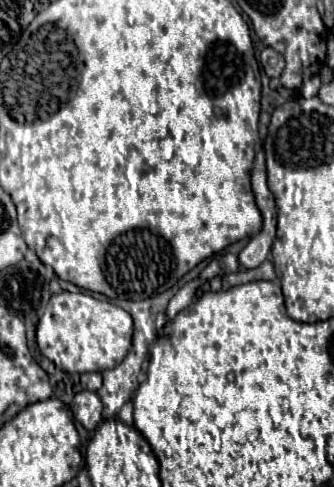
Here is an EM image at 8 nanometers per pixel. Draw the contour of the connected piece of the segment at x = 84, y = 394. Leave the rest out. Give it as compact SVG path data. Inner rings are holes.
M81 391L73 397L71 401L71 411L75 415L75 419L89 431L93 431L97 427L97 423L103 419L103 403L99 399L97 393L93 391Z

